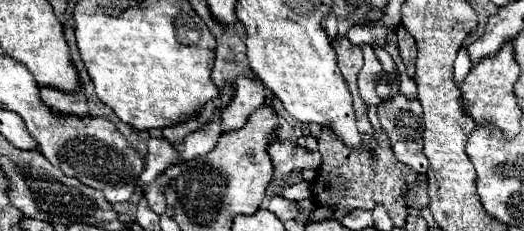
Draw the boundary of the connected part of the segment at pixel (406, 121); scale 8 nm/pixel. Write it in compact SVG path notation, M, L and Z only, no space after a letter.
M397 95L391 101L377 105L381 127L391 139L395 157L409 165L415 173L427 173L429 161L423 155L423 111L417 99Z

